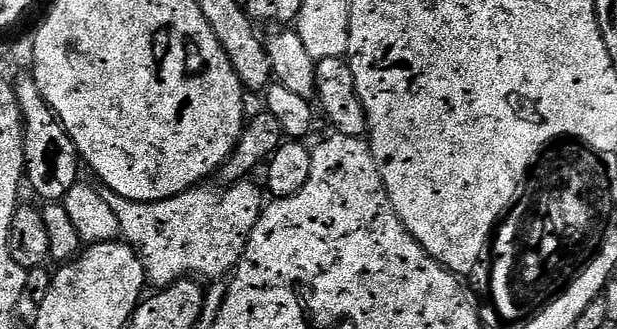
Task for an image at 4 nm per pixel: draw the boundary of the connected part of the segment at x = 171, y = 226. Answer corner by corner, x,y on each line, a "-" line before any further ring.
253,180
226,185
226,190
208,186
194,186
158,202
136,202
112,192
105,194
107,204
111,204
109,214
119,216
115,226
120,237
141,255
148,281
157,288
171,286
186,276
206,280
232,275
245,255
245,245
267,205
266,195
263,190
261,195

